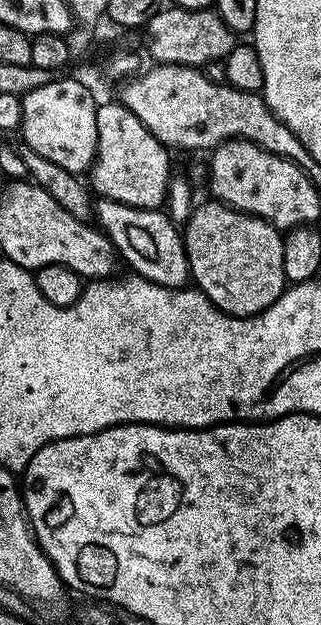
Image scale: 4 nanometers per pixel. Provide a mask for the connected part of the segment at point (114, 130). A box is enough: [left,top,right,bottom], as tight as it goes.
[89,102,173,211]

